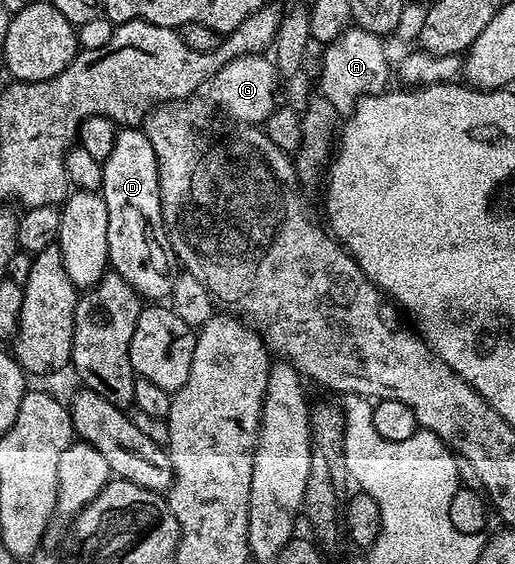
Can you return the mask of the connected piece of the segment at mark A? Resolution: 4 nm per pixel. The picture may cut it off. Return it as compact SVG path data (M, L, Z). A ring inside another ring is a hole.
M347 29L335 43L322 49L323 69L319 72L318 91L338 110L354 109L365 96L374 96L386 89L387 84L387 52L383 49L384 41L380 37L369 34L369 30Z

